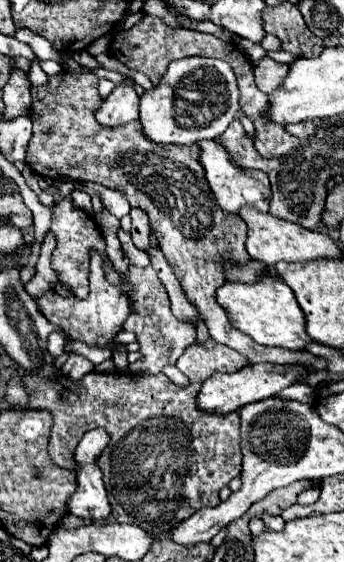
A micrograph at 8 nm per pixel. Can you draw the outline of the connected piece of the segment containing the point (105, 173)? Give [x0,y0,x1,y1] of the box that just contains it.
[26,70,328,370]

